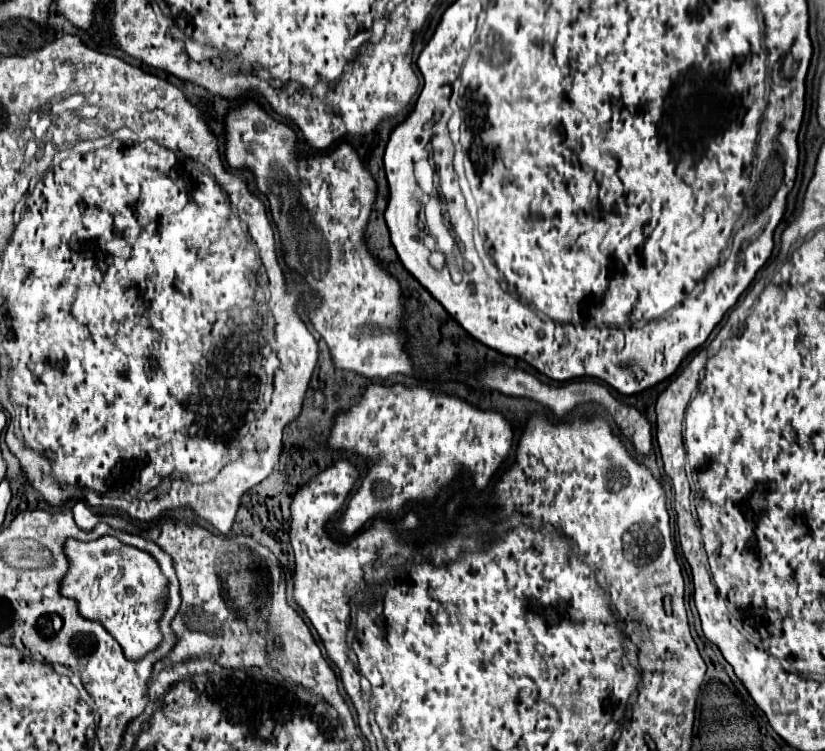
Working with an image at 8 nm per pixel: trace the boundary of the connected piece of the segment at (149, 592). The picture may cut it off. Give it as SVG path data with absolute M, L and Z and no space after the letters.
M100 537L90 543L68 539L64 551L70 559L70 571L62 579L62 595L74 597L78 601L80 615L84 615L86 619L98 619L122 645L128 659L140 659L148 651L158 647L162 641L158 621L162 617L162 601L166 595L166 577L160 573L156 561L140 549L120 543L116 537Z

